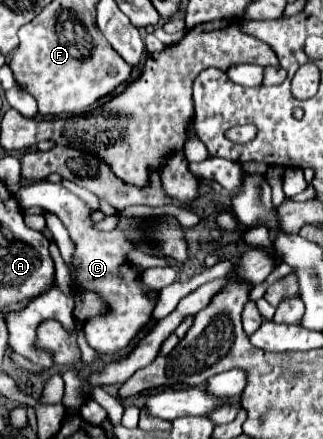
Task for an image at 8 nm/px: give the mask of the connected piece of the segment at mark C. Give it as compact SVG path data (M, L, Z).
M39 181L35 185L29 187L21 187L17 191L17 201L21 207L43 207L51 213L55 213L63 225L67 227L71 239L75 241L75 283L73 289L75 291L85 291L91 289L95 293L99 293L111 307L109 315L103 317L95 317L85 321L85 339L87 343L103 355L113 355L125 347L129 347L133 343L133 339L137 337L137 333L151 321L151 311L155 307L155 303L151 303L151 299L147 299L147 287L143 285L141 277L133 271L131 263L127 261L127 253L133 249L133 245L129 243L125 231L111 231L111 233L99 233L93 229L93 223L89 221L89 213L91 209L79 199L75 197L71 191L67 191L61 183L49 183L49 181Z

